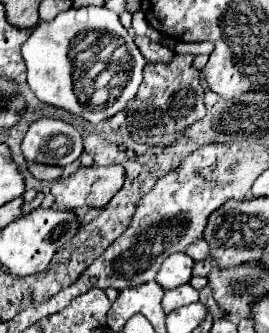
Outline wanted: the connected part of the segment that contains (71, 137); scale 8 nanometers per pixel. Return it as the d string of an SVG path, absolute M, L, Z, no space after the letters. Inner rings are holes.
M38 118L30 124L24 140L22 154L28 162L50 166L68 166L78 160L82 152L80 134L62 120Z

